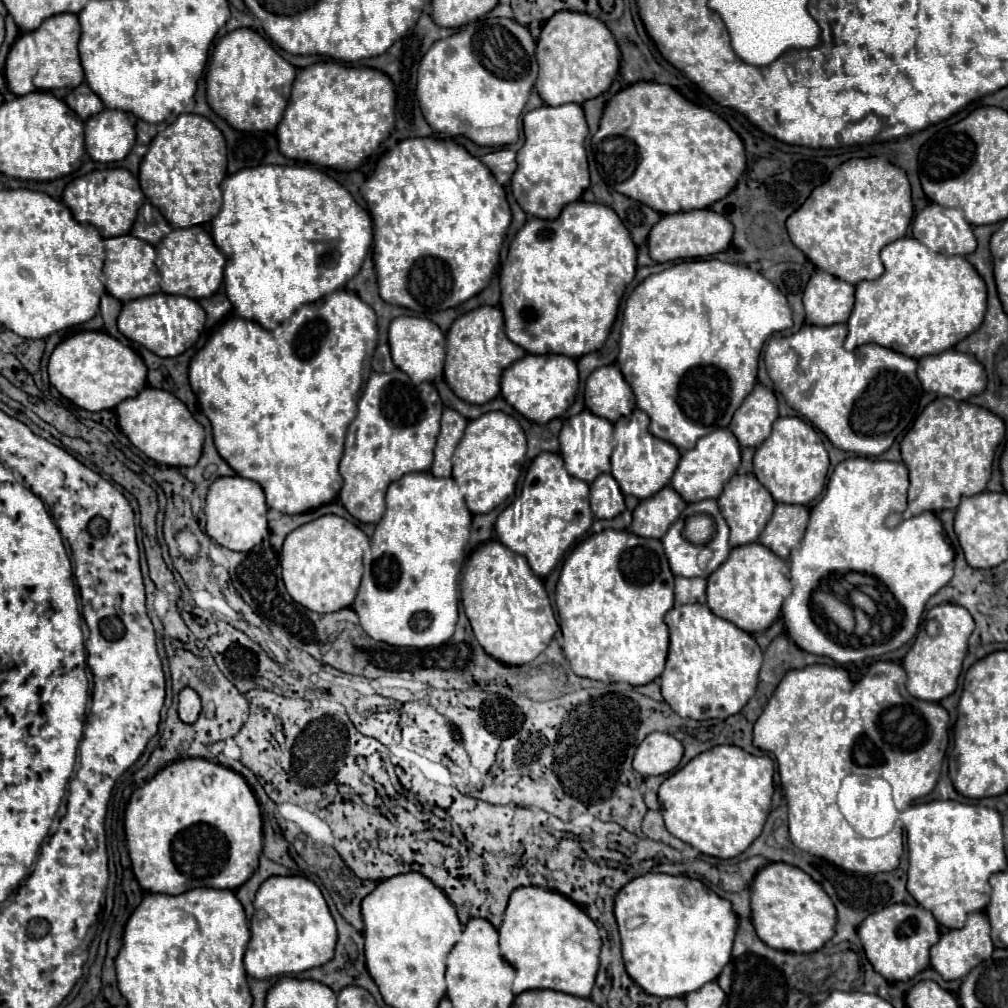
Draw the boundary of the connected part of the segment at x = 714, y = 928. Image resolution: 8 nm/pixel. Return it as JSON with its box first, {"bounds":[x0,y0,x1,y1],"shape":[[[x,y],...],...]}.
{"bounds":[614,874,738,998],"shape":[[[646,874],[630,880],[614,898],[614,916],[620,938],[622,958],[630,978],[648,994],[658,998],[686,996],[702,988],[706,982],[716,980],[722,968],[730,962],[732,942],[738,926],[738,918],[728,900],[706,888],[700,880],[688,876],[666,876]]]}

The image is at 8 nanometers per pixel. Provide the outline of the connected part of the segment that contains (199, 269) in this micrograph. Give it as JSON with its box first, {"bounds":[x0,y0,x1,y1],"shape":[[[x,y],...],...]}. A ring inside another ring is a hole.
{"bounds":[156,226,226,300],"shape":[[[202,226],[174,228],[156,246],[156,268],[162,276],[160,288],[164,294],[180,294],[192,300],[206,298],[222,284],[226,256],[216,248],[212,236]]]}

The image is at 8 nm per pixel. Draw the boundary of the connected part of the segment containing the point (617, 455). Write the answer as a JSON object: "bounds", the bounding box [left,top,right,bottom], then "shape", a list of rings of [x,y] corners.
{"bounds":[611,408,680,500],"shape":[[[634,408],[630,416],[624,416],[622,420],[614,422],[616,446],[611,455],[611,474],[618,480],[624,494],[632,494],[640,500],[668,486],[670,476],[674,474],[674,468],[680,460],[680,450],[674,448],[674,444],[652,436],[648,432],[648,422],[648,414],[640,408]]]}

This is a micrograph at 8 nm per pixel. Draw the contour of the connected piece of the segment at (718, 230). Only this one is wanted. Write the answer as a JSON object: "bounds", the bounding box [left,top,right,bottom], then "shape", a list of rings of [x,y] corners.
{"bounds":[648,208,734,262],"shape":[[[710,208],[692,210],[692,212],[676,212],[664,214],[658,224],[650,230],[648,236],[648,250],[650,258],[656,262],[672,262],[672,260],[692,260],[692,258],[706,258],[712,254],[722,252],[732,240],[734,226],[720,214]]]}

